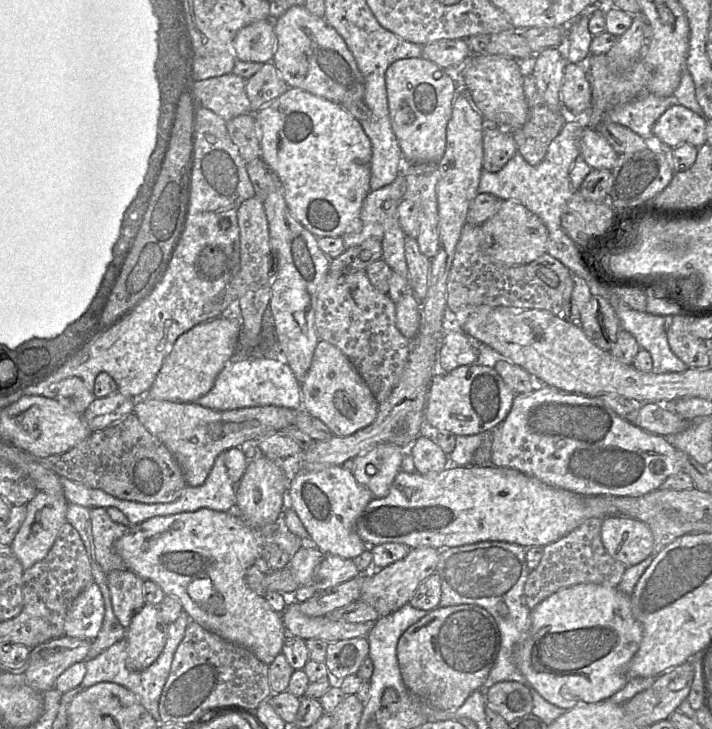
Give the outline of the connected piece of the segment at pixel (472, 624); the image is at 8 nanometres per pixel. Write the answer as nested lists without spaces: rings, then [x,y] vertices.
[[[476,604],[438,606],[411,625],[399,638],[397,659],[407,688],[431,708],[455,711],[482,685],[486,685],[501,646],[500,630],[494,617]]]

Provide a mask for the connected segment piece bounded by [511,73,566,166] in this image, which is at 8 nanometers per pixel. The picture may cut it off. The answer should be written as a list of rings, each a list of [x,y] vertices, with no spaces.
[[[533,74],[523,79],[524,95],[528,105],[525,124],[512,135],[517,153],[531,166],[538,165],[545,157],[550,143],[558,136],[566,121],[560,112],[554,112],[540,95]]]

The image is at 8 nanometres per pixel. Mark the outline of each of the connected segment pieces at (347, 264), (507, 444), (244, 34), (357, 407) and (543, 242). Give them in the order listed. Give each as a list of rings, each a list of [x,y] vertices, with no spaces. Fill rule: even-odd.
[[[368,239],[358,246],[346,249],[337,258],[331,259],[329,274],[343,276],[366,271],[368,266],[379,259],[382,259],[382,241]]]
[[[543,386],[531,393],[515,395],[512,408],[499,425],[493,430],[493,446],[490,464],[495,467],[511,468],[537,478],[541,482],[560,489],[574,492],[583,496],[612,495],[620,497],[639,497],[660,489],[662,483],[671,475],[683,471],[681,456],[669,438],[656,435],[640,429],[632,423],[620,418],[610,407],[605,405],[599,397],[583,396],[559,391],[557,388]]]
[[[260,20],[238,31],[234,40],[237,60],[270,63],[276,51],[276,34],[271,20]]]
[[[320,340],[311,366],[301,383],[302,406],[320,419],[334,436],[345,437],[372,424],[378,414],[379,403],[351,360],[336,346]]]
[[[502,201],[499,211],[483,223],[482,249],[494,261],[505,266],[527,265],[547,253],[548,231],[538,216],[519,202]]]

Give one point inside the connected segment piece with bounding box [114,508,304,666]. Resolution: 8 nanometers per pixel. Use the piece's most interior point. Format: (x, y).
(201, 558)

